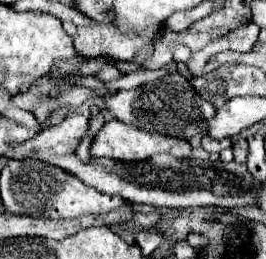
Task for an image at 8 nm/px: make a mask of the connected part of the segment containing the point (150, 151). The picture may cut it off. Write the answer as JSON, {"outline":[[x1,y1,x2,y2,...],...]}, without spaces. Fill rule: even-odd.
{"outline":[[118,119,106,121,104,127,96,133,92,147,90,147,90,153,94,157,110,157,110,159,118,159,118,161,142,161,142,159,150,159,158,153,170,153,174,157,186,159,186,157,190,157,190,151,192,151,192,147,188,141,182,141,176,137,166,137,160,133,150,133,150,131,138,129,134,125,122,125,122,121,118,121]]}

